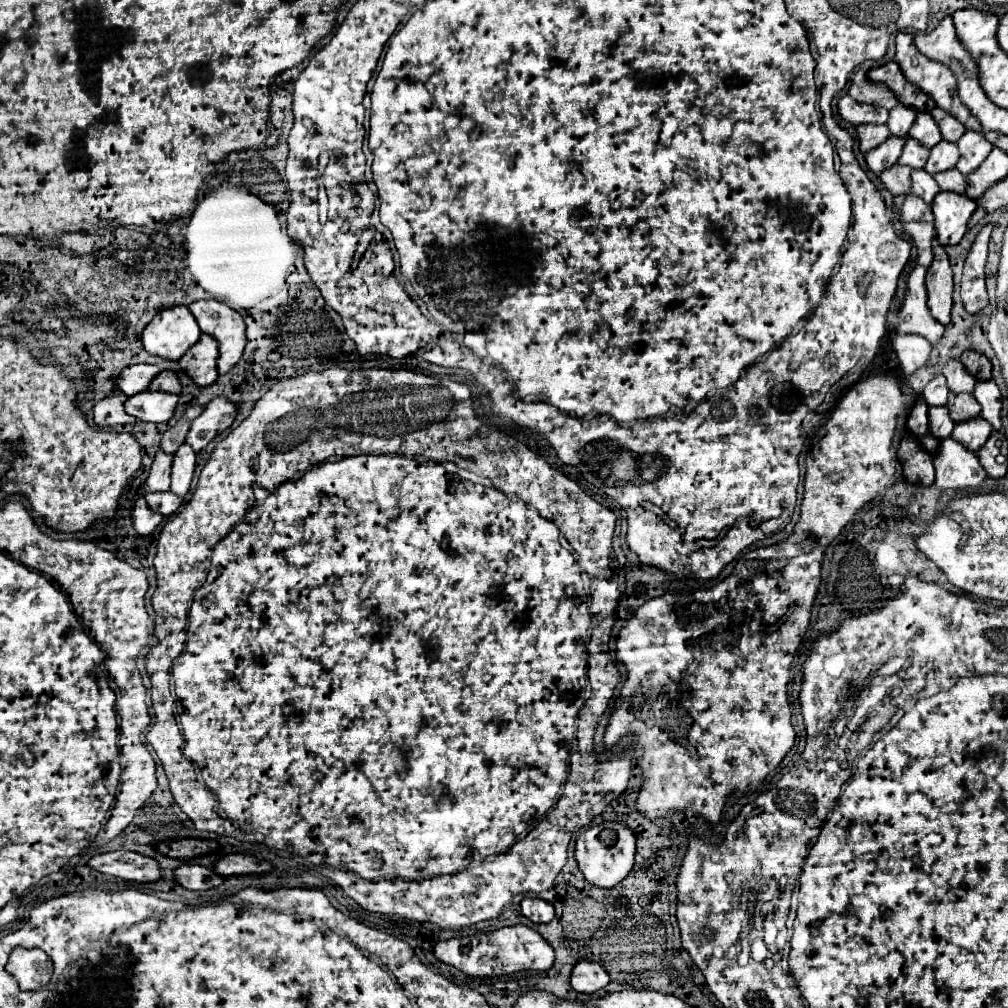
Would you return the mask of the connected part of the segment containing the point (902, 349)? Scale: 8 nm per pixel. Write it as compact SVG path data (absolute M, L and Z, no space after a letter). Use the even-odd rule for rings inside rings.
M897 334L893 338L893 348L907 376L919 370L921 366L925 366L931 354L929 340L923 340L923 336L915 336L915 334Z

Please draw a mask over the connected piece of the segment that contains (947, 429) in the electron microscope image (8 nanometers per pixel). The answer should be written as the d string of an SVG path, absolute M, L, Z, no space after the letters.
M931 406L931 408L929 408L929 430L931 430L931 434L933 434L935 438L941 440L941 438L951 436L953 426L955 426L955 422L951 420L951 416L949 416L949 412L947 412L947 406L943 406L943 408Z

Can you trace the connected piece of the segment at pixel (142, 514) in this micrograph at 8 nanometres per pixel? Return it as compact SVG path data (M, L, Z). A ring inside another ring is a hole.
M139 498L135 502L135 508L133 508L133 526L135 530L141 534L141 536L149 536L159 524L161 524L163 516L161 512L155 512L147 506L145 498Z

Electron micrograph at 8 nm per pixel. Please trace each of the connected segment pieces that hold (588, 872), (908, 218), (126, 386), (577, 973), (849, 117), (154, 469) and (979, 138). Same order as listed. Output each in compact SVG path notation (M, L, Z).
M603 822L601 826L583 830L575 844L575 858L585 880L597 888L613 888L615 884L619 884L633 868L635 840L635 832L621 822Z
M907 194L901 202L901 206L899 206L899 198L895 202L897 202L897 208L901 212L901 222L913 222L913 220L931 222L933 220L931 208L923 200L919 200L915 194Z
M135 364L135 366L127 366L117 378L117 390L121 390L125 396L133 396L139 394L143 390L149 388L151 380L161 372L159 366L151 366L151 364Z
M579 960L571 972L571 986L577 992L597 992L599 988L605 988L609 984L609 974L591 960Z
M845 94L839 104L839 114L845 122L859 126L859 124L885 124L887 122L887 110L873 106L873 104L859 104L857 100L853 100L849 94Z
M163 450L157 452L155 462L151 466L149 478L147 478L147 488L149 490L169 490L171 484L171 464L173 464L173 454L167 454Z
M967 130L957 140L957 146L959 146L959 152L961 152L961 158L957 162L957 170L963 176L967 176L973 170L977 170L979 164L989 156L989 152L993 148L991 142L987 142L981 132L973 132L973 130Z

